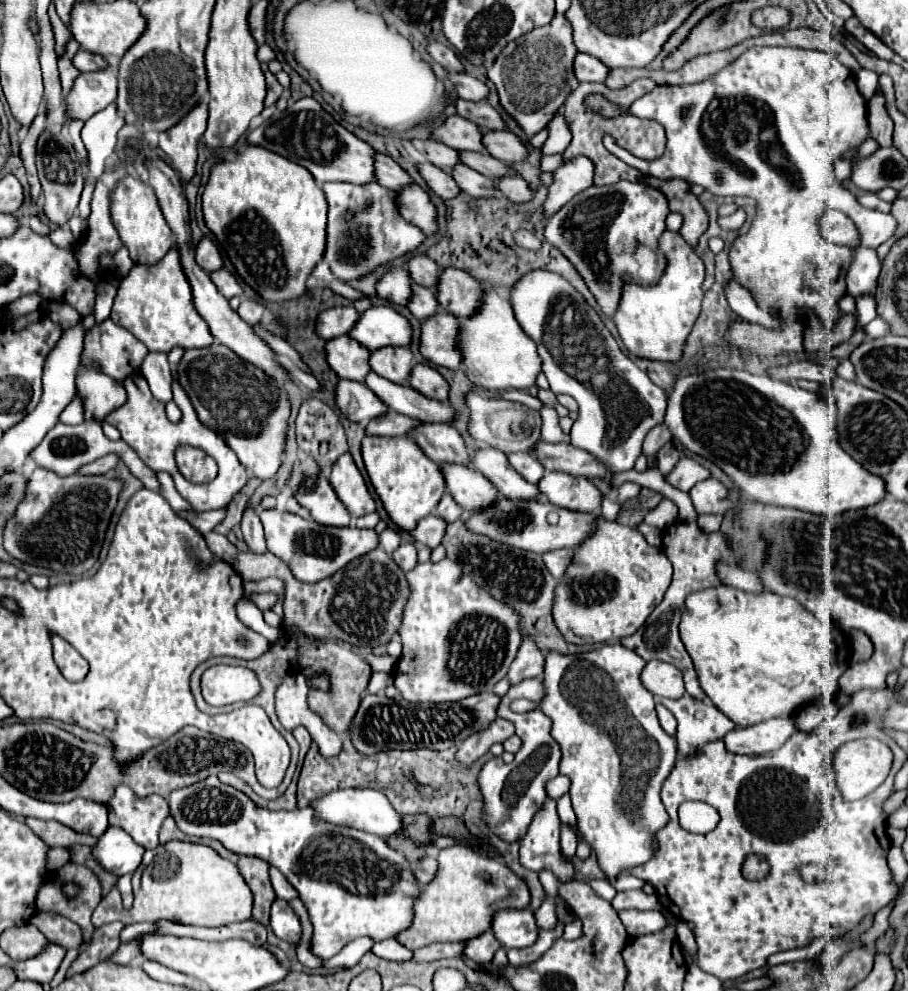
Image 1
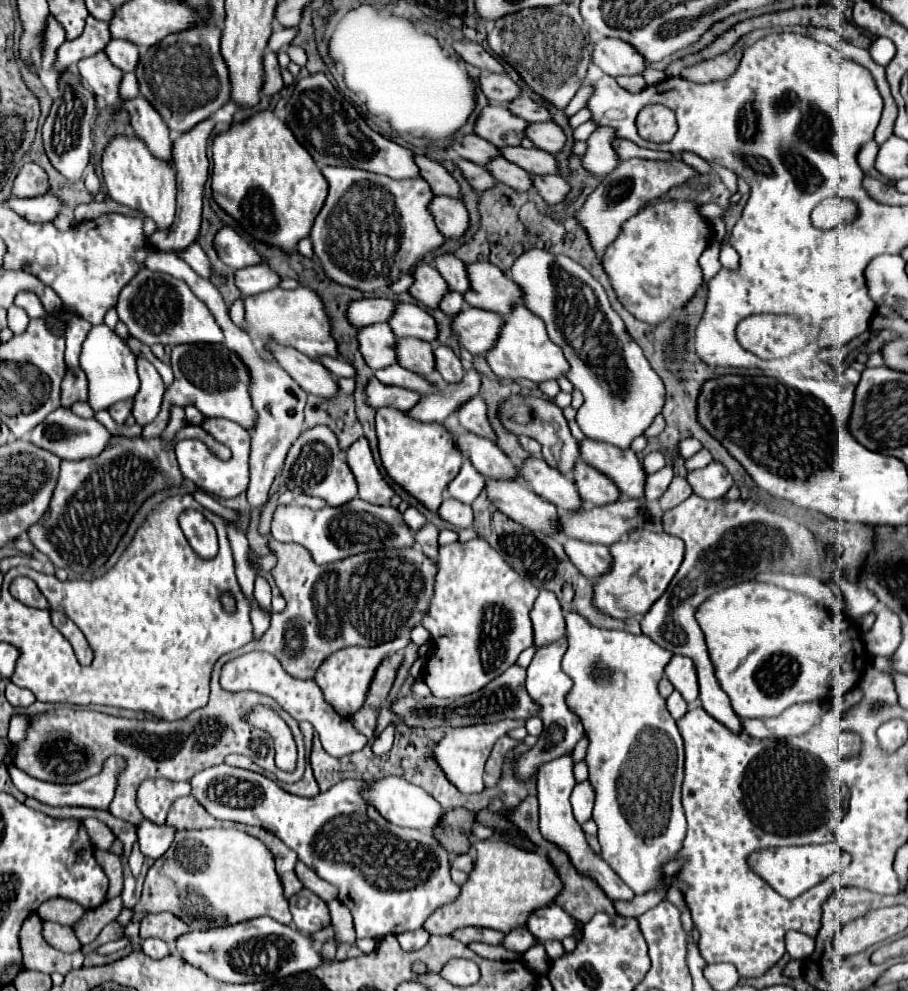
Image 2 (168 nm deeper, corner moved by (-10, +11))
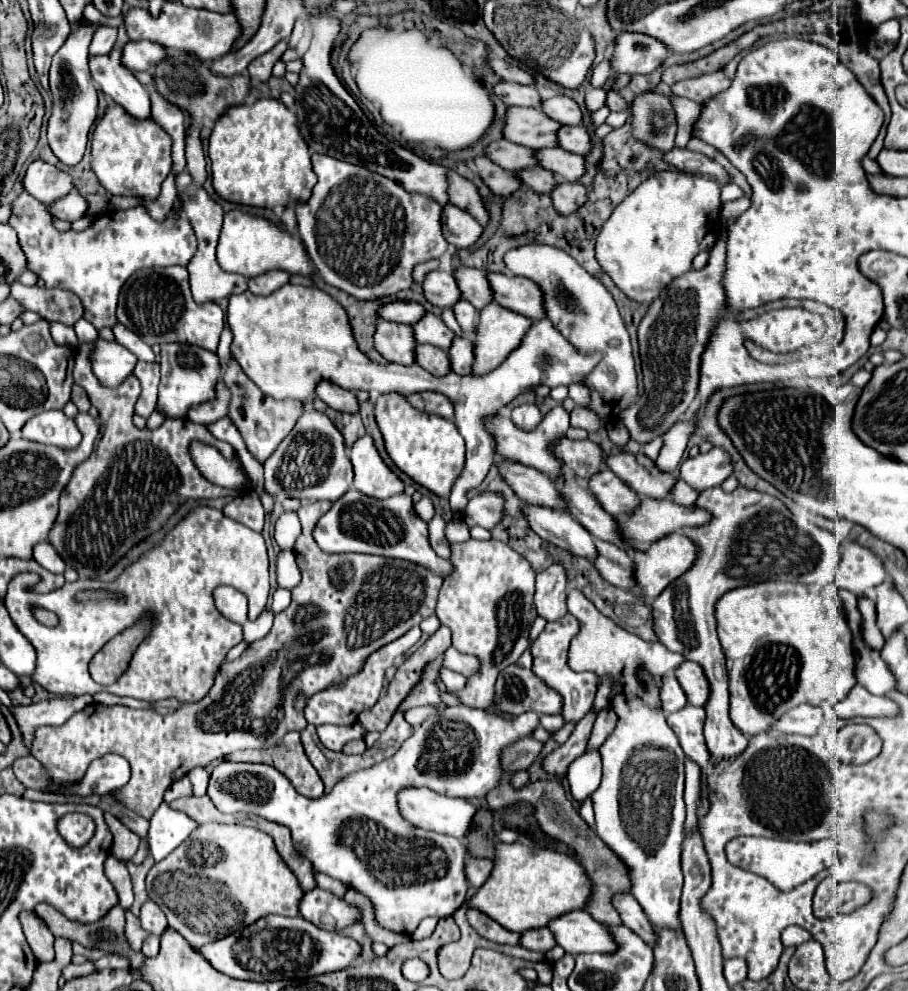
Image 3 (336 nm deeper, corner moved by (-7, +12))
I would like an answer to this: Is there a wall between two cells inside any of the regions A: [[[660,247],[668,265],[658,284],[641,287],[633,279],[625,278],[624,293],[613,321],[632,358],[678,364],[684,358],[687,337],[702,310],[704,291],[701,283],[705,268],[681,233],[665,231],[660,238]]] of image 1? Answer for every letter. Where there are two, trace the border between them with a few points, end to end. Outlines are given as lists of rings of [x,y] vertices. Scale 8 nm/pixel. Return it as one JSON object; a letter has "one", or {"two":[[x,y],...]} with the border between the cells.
{"A":"one"}

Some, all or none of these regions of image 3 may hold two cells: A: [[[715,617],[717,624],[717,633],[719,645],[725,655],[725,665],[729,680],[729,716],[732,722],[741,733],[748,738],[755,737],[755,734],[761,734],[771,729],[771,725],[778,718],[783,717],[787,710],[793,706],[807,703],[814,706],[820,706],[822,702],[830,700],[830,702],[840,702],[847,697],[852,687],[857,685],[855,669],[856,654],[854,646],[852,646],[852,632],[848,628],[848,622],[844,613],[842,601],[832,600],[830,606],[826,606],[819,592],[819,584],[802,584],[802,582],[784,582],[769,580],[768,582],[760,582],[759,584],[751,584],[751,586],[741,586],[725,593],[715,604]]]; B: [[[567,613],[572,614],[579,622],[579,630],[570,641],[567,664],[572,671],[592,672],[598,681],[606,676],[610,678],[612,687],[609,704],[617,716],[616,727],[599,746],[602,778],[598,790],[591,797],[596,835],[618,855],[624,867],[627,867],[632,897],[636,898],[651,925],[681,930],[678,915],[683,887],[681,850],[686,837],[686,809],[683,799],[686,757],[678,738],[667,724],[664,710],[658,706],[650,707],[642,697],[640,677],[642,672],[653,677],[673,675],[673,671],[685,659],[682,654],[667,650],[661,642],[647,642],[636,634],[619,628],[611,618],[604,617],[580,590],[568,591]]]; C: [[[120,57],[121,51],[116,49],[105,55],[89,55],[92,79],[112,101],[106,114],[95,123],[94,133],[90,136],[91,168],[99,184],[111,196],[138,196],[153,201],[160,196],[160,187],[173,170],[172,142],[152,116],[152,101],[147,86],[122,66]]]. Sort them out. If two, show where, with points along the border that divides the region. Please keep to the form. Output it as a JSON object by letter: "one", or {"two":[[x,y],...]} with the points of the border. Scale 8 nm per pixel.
{"A":"one","B":"one","C":{"two":[[112,104],[121,105],[136,118],[152,117]]}}

